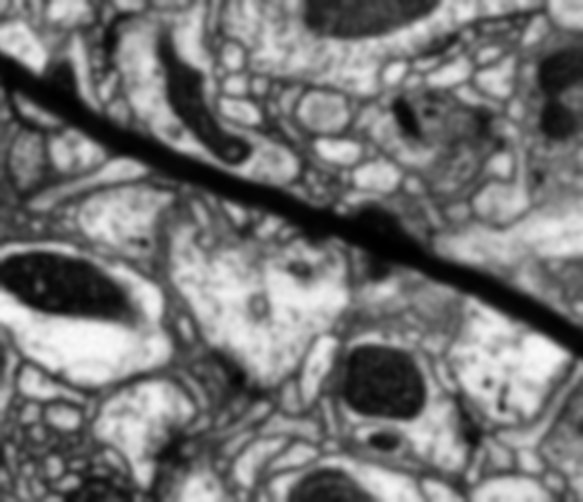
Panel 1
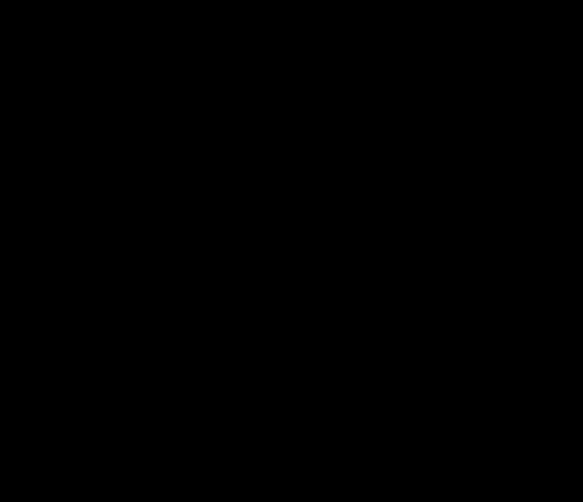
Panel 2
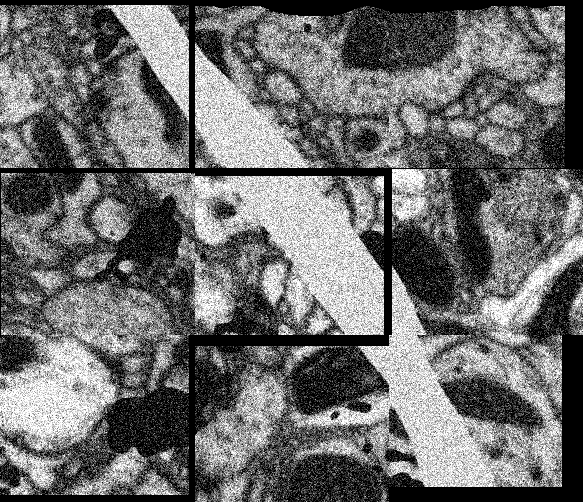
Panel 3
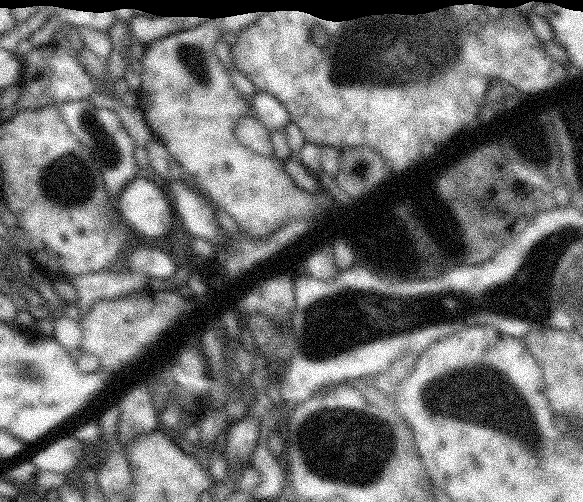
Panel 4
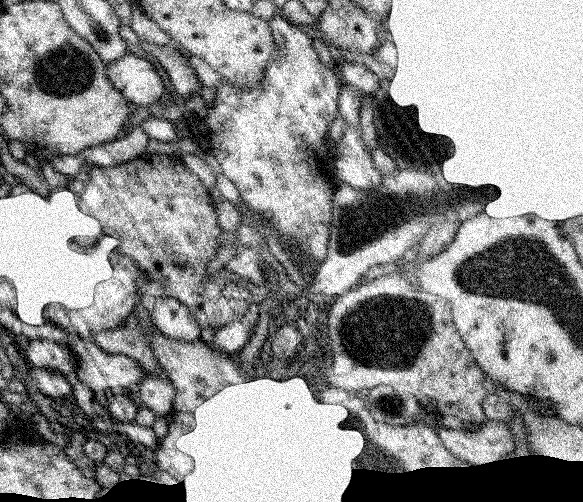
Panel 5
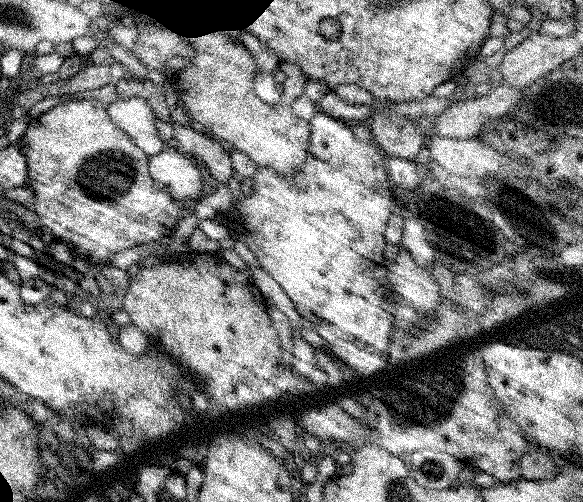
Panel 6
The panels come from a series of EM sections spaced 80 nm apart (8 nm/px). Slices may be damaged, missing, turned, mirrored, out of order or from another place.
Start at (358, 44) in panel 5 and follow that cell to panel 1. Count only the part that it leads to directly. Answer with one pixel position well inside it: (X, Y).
(320, 112)

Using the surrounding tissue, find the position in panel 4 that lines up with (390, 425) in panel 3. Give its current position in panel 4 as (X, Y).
(427, 402)

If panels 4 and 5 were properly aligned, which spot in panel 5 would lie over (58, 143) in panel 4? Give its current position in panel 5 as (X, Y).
(52, 32)

